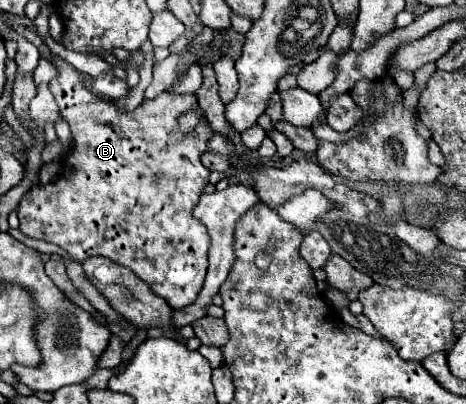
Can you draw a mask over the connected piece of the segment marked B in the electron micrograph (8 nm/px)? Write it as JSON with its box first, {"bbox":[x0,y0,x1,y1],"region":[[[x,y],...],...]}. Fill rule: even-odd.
{"bbox":[18,54,212,310],"region":[[[54,54],[54,66],[58,76],[50,82],[50,88],[62,116],[70,124],[74,140],[64,164],[88,166],[66,166],[60,180],[30,188],[18,206],[20,230],[30,238],[46,240],[64,248],[70,258],[78,262],[92,256],[110,258],[112,262],[130,268],[140,280],[148,282],[150,288],[174,310],[190,306],[202,288],[210,248],[208,230],[192,216],[192,210],[208,186],[210,170],[200,162],[200,156],[208,148],[212,132],[206,118],[202,118],[188,134],[178,126],[182,114],[198,108],[196,94],[162,92],[154,100],[142,102],[134,112],[122,112],[114,104],[106,104],[106,100],[92,96],[84,88],[84,76],[58,54]]]}

